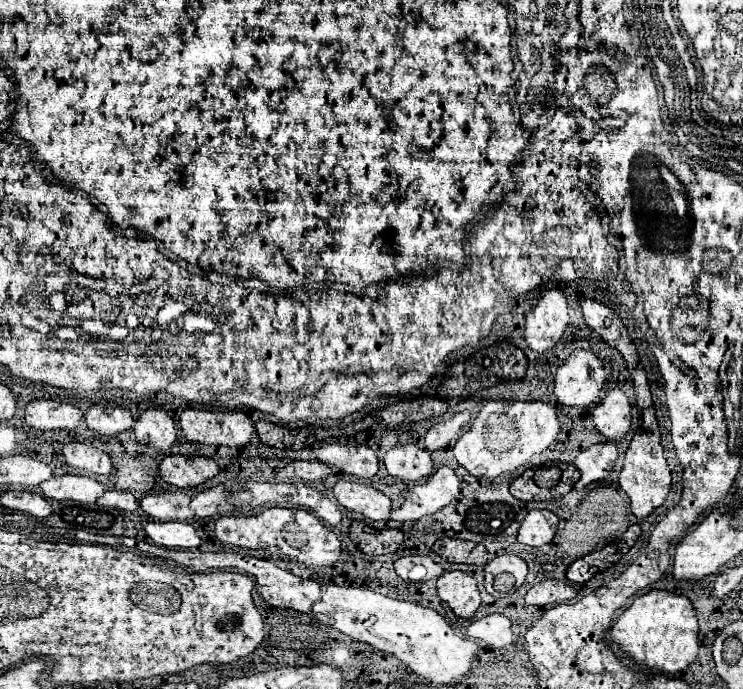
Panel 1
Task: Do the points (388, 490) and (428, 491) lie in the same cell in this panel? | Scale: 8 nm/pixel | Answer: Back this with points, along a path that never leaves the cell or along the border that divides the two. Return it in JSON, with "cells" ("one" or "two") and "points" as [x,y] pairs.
{"cells":"two","points":[[392,510],[399,508],[405,502],[409,490],[415,484],[427,482],[429,476]]}

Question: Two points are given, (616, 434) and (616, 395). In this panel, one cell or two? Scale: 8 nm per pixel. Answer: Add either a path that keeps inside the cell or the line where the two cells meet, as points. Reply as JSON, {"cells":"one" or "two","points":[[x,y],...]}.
{"cells":"one","points":[[612,406]]}

